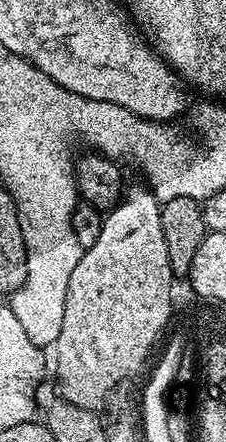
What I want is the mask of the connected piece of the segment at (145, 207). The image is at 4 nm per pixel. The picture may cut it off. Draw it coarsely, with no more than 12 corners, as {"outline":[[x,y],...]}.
{"outline":[[142,183],[68,279],[61,395],[97,410],[171,324]]}

